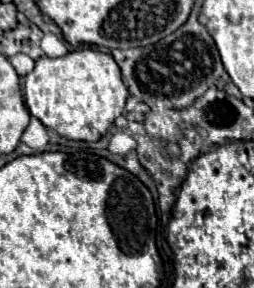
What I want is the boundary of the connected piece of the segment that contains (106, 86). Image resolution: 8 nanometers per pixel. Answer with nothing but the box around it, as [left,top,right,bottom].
[24,48,128,140]

